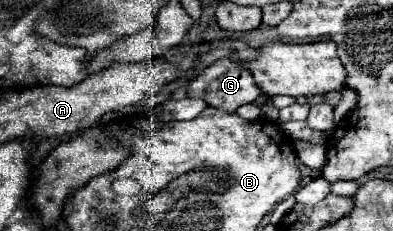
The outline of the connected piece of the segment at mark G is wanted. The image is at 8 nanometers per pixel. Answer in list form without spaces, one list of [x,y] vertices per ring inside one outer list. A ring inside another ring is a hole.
[[[220,58],[188,86],[188,98],[202,98],[214,108],[234,112],[238,106],[254,102],[260,96],[252,74],[230,58]]]

